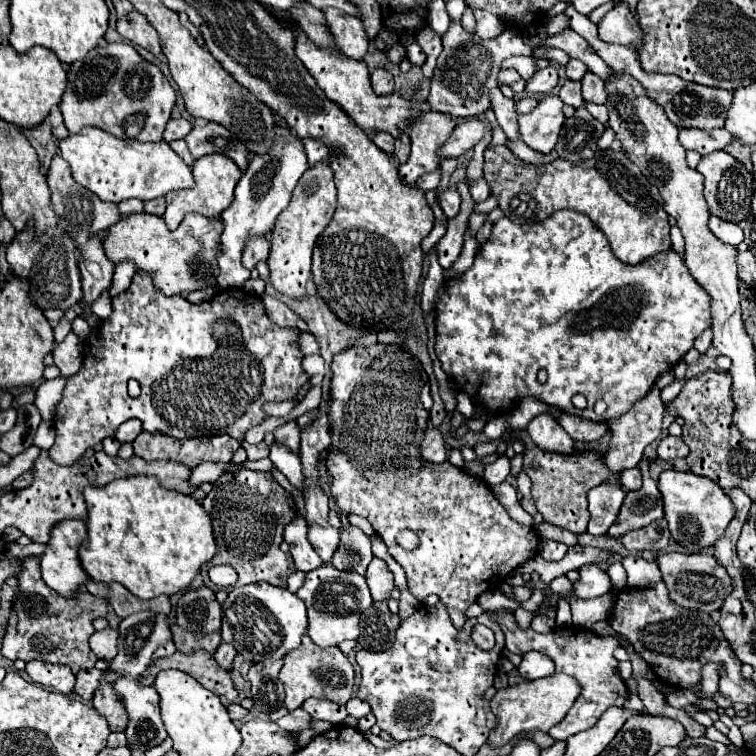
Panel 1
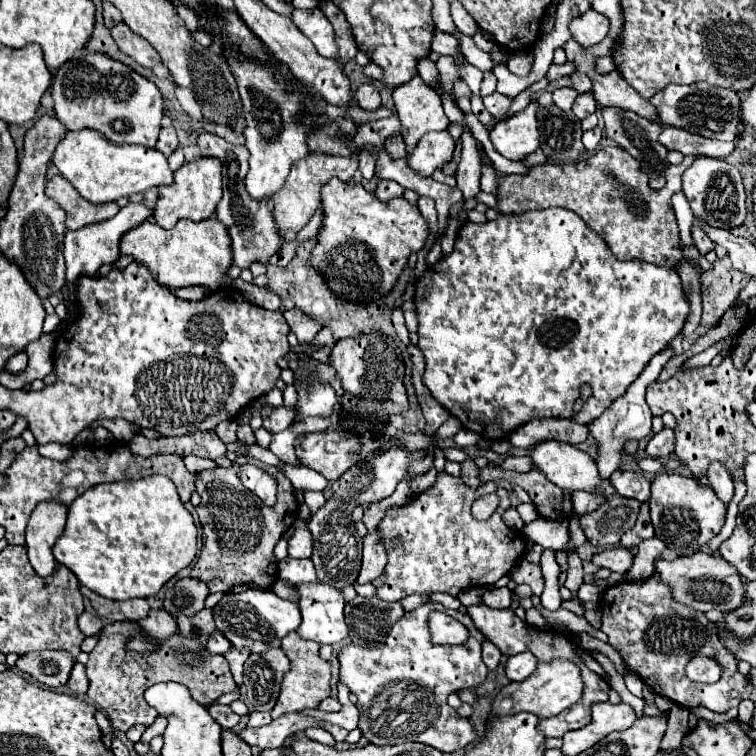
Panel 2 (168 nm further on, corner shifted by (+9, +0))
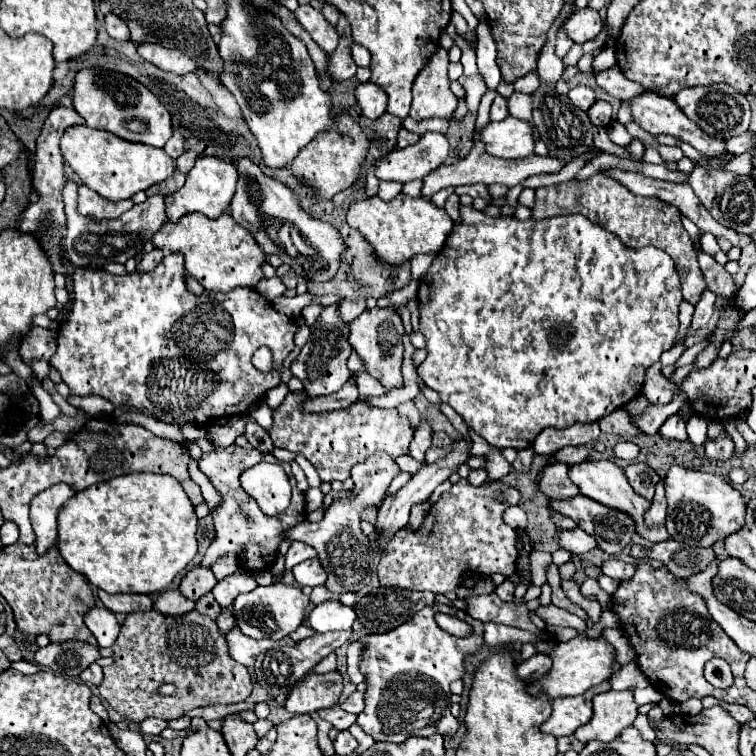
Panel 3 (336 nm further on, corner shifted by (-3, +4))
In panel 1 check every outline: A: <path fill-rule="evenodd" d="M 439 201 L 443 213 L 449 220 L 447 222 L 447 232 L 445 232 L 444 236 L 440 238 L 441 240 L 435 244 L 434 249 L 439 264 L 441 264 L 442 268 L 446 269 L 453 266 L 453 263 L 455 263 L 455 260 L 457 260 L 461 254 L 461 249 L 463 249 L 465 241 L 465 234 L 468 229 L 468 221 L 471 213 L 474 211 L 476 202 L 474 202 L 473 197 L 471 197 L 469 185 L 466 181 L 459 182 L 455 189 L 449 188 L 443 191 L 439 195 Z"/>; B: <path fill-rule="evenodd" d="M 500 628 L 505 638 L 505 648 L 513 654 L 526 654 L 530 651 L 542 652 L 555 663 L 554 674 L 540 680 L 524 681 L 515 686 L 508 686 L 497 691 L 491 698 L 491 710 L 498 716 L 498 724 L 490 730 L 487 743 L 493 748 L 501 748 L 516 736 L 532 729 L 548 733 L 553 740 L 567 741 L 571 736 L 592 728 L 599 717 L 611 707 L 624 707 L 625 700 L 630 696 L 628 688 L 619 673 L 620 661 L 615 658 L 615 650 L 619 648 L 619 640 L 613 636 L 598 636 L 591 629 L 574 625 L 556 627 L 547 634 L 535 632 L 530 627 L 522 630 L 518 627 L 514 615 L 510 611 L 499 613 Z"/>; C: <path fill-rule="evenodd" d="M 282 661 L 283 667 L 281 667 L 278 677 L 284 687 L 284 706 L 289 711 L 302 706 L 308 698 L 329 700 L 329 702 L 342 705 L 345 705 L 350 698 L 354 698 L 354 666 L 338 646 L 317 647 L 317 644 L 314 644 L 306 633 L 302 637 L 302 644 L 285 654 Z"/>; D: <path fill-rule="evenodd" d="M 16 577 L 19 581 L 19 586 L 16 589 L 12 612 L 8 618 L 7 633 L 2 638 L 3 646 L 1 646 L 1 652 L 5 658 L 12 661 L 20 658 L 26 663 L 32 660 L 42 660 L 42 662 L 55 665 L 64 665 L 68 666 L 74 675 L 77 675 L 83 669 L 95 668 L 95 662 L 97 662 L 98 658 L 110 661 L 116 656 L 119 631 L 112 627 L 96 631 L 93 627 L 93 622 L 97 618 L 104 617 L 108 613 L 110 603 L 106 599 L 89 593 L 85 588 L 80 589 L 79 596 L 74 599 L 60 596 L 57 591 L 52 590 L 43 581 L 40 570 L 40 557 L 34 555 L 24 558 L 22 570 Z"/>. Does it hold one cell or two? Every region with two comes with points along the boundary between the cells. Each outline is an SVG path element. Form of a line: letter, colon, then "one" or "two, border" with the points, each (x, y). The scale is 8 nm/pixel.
A: two, border (456, 188), (461, 202), (456, 215), (449, 219)
B: two, border (554, 673), (562, 672), (570, 675), (577, 682), (580, 690), (562, 720), (548, 733)
C: one
D: two, border (96, 631), (89, 637), (88, 642), (90, 649), (97, 659)

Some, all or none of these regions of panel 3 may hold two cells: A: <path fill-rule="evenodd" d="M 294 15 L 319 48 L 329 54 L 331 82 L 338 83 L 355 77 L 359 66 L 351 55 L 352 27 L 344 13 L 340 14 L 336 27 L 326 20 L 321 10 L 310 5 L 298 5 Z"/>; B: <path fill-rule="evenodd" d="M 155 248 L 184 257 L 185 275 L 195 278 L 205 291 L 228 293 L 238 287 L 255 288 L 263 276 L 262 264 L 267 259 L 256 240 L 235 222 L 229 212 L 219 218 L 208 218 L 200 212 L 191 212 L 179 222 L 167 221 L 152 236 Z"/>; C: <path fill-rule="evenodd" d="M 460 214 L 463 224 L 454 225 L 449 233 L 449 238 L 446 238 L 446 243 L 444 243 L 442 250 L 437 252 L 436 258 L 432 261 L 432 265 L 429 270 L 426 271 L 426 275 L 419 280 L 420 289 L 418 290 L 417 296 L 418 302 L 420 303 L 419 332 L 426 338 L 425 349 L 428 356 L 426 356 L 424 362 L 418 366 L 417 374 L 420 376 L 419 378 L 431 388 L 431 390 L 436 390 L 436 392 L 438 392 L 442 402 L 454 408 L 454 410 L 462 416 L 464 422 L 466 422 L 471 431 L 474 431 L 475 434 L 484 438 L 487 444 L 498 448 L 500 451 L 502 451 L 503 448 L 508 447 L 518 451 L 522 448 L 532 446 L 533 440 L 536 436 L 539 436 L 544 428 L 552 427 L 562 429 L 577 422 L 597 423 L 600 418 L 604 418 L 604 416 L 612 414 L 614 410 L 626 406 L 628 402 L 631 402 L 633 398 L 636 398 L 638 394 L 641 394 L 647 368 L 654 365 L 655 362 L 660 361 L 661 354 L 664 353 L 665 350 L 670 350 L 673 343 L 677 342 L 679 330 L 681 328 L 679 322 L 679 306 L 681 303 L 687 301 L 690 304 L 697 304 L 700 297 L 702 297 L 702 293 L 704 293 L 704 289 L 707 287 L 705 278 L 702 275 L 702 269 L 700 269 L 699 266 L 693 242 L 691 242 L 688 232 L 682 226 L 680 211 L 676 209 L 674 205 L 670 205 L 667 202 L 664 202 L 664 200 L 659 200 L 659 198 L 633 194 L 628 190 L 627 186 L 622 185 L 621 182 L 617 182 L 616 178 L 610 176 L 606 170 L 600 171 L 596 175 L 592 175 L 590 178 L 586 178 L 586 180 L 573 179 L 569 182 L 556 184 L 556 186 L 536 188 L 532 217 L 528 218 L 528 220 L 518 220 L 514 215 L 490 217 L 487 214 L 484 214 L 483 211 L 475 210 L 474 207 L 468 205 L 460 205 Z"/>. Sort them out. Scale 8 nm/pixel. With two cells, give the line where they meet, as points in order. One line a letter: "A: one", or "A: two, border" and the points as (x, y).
A: two, border (336, 27), (335, 29), (340, 39), (329, 55)
B: one
C: two, border (530, 217), (540, 219), (581, 213), (629, 247), (663, 249), (677, 269), (684, 300)

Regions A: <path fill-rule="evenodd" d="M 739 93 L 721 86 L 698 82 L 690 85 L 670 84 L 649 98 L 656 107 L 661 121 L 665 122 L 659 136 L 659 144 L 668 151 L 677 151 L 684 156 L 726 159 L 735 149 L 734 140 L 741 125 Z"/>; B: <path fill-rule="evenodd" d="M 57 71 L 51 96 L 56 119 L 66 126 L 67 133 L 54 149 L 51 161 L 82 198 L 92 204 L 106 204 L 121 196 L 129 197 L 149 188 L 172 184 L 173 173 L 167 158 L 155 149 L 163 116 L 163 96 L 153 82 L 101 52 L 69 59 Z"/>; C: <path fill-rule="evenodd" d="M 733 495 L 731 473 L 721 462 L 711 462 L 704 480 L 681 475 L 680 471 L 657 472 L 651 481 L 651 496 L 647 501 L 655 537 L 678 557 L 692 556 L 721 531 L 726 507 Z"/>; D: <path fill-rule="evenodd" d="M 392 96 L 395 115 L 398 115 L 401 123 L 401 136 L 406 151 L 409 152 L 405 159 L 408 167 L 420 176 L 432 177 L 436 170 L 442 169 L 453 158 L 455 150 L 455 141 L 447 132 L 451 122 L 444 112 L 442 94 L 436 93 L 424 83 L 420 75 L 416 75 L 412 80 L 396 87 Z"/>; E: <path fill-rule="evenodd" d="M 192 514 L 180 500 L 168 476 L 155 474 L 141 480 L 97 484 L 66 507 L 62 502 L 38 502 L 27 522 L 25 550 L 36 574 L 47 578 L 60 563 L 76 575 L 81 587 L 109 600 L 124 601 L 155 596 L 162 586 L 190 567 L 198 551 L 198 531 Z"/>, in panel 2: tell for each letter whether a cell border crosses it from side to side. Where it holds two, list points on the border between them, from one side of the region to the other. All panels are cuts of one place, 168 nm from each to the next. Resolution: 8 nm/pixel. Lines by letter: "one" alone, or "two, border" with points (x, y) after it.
A: two, border (666, 126), (680, 127), (703, 137), (733, 141)
B: two, border (67, 131), (90, 128), (95, 129), (113, 143), (138, 143), (154, 148)
C: two, border (704, 480), (715, 492), (726, 505)
D: two, border (446, 130), (428, 131), (409, 153)
E: two, border (67, 507), (63, 531), (51, 546), (51, 553), (57, 562)

